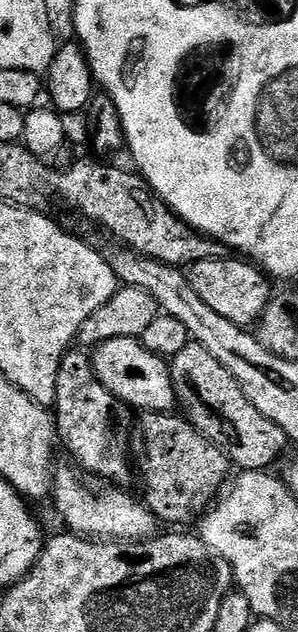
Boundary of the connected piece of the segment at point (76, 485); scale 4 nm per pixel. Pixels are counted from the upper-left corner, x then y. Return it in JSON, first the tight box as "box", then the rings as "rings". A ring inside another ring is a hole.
{"box":[50,466,157,542],"rings":[[[79,466],[71,467],[55,469],[50,496],[51,499],[56,499],[60,516],[72,527],[69,529],[73,533],[109,542],[139,542],[157,535],[156,515],[148,509],[147,503],[139,495],[131,496],[124,492],[128,490],[115,483],[93,476]]]}

